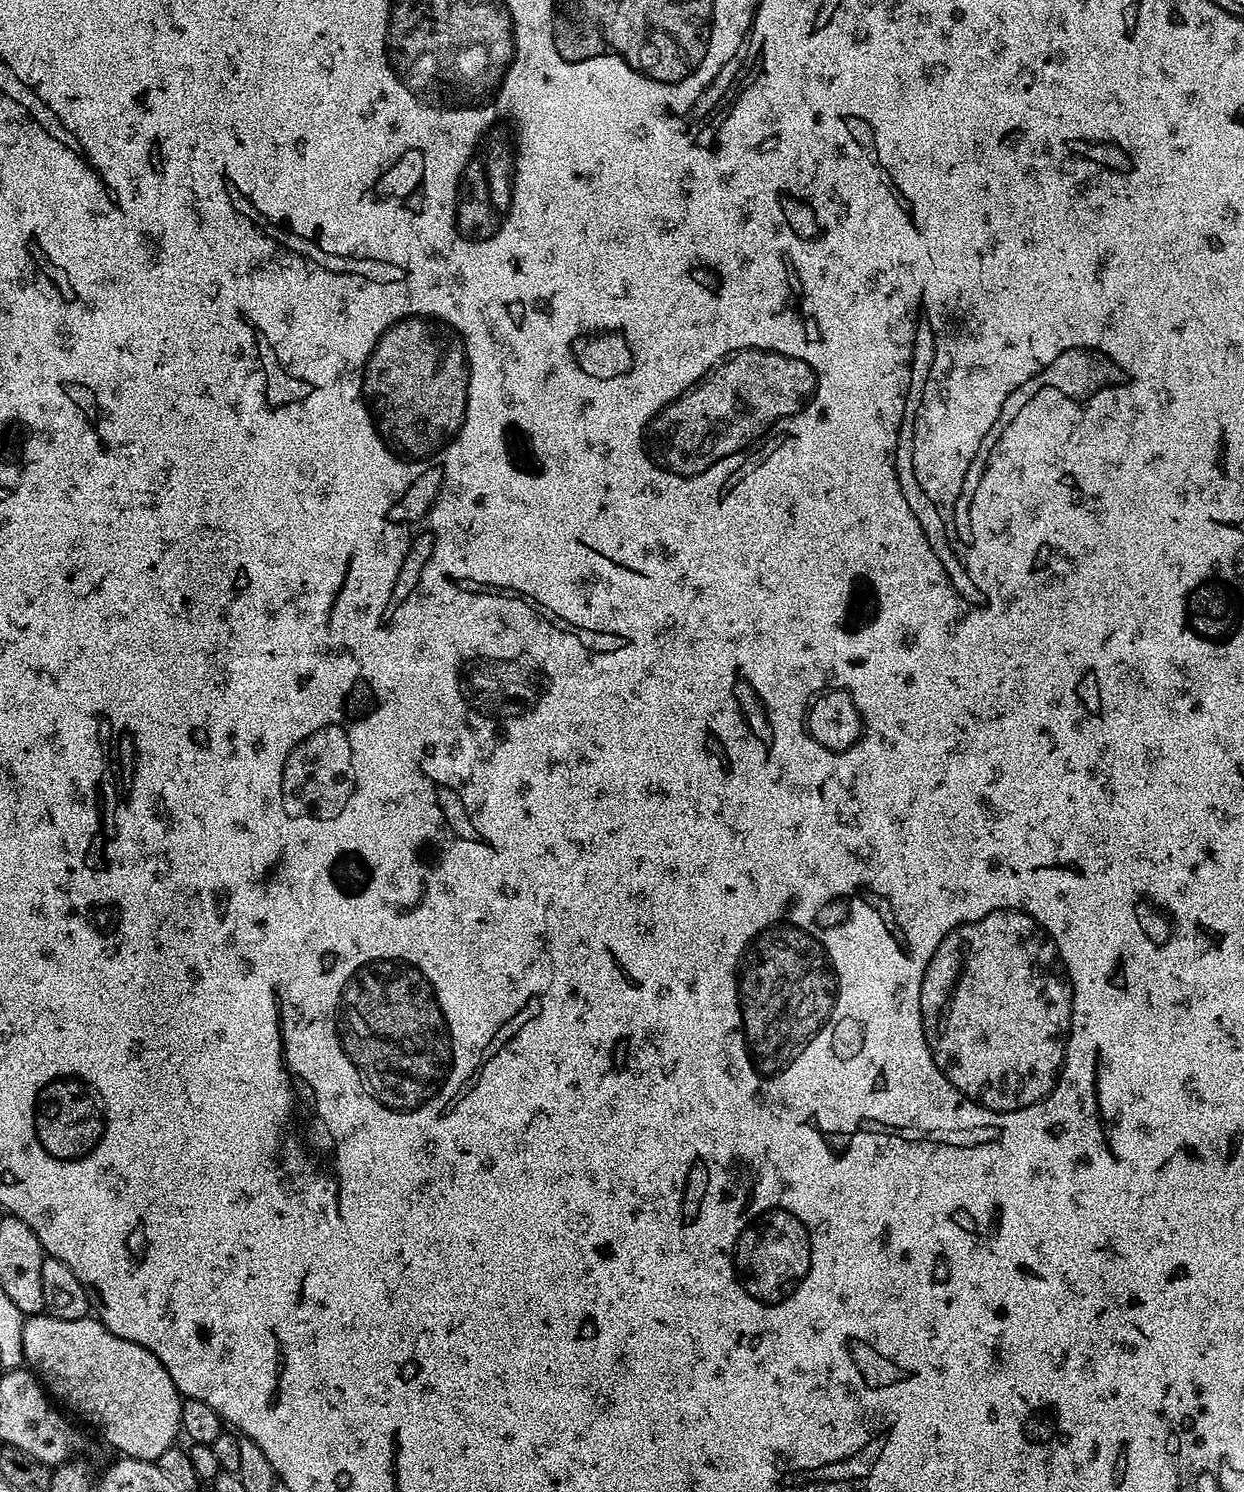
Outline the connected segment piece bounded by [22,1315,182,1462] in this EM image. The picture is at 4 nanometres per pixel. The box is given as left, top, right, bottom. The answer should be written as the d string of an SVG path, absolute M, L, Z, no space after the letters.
M91 1315L80 1320L62 1320L58 1326L52 1326L49 1332L32 1332L22 1334L24 1364L46 1385L47 1391L57 1401L65 1400L84 1420L89 1420L104 1435L104 1440L112 1448L117 1448L121 1457L129 1460L155 1461L166 1450L177 1443L176 1435L181 1435L180 1405L182 1397L174 1386L170 1374L142 1346L129 1340L118 1338L100 1321Z

